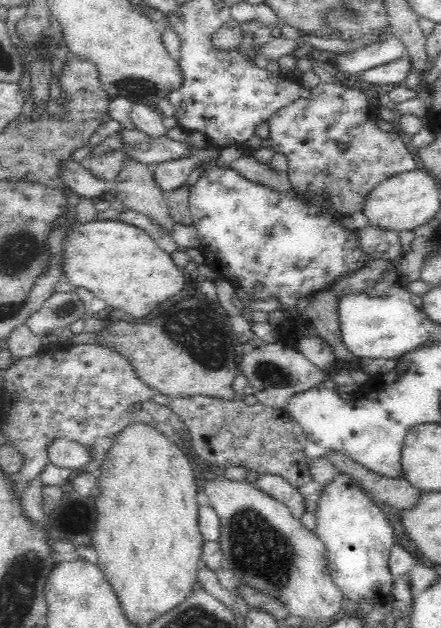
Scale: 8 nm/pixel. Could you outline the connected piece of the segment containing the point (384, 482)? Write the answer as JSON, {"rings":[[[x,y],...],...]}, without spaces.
{"rings":[[[344,454],[327,456],[340,474],[346,474],[371,499],[405,511],[413,508],[416,498],[423,493],[409,484],[405,477],[388,477],[373,472],[352,461]]]}

